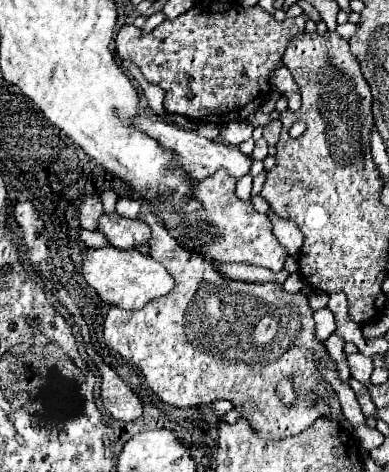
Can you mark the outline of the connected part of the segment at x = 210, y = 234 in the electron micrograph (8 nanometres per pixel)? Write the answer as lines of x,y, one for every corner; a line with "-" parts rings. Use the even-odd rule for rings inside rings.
218,170
206,180
200,180
194,188
194,196
202,202
202,210
190,214
170,214
166,206
156,204
154,214
164,222
168,232
178,240
180,246
186,246
194,254
216,258
222,262
242,262
268,268
272,272
282,270
286,260
286,250
278,244
272,234
270,218
258,214
250,200
240,200
236,196
236,182
226,174
226,170

